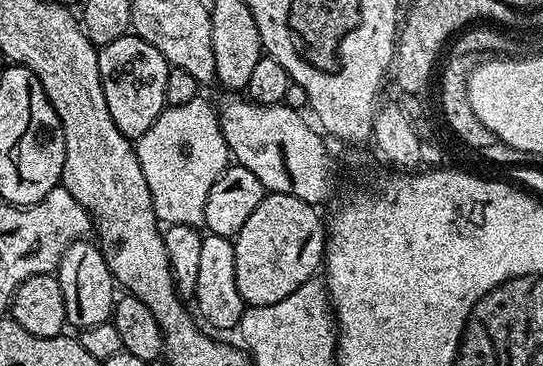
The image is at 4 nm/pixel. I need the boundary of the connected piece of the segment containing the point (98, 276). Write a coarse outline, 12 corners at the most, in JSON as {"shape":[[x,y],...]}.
{"shape":[[96,241],[69,245],[55,277],[65,320],[110,321],[115,279]]}

